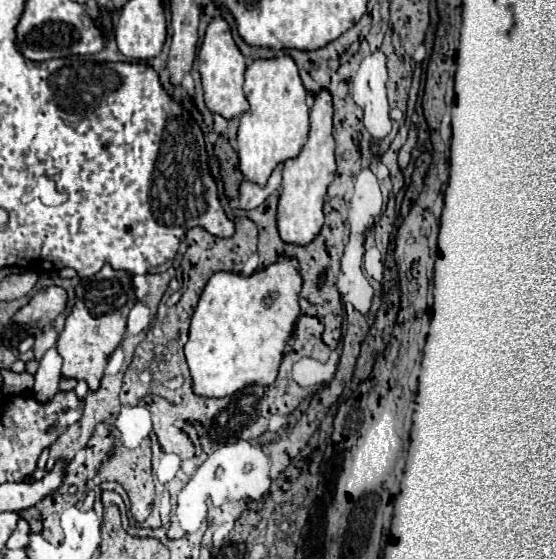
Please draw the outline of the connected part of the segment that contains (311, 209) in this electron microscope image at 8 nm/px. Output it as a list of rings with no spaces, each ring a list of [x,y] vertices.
[[[321,89],[315,93],[315,101],[311,107],[311,133],[309,141],[297,155],[297,159],[285,161],[283,169],[283,191],[279,197],[279,213],[277,213],[277,227],[279,235],[287,243],[309,243],[323,225],[323,199],[329,183],[335,177],[335,139],[331,129],[333,119],[333,103],[331,93]]]

